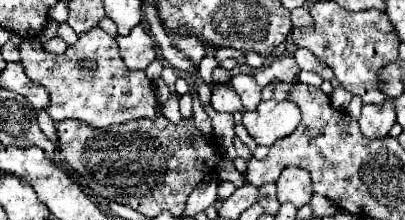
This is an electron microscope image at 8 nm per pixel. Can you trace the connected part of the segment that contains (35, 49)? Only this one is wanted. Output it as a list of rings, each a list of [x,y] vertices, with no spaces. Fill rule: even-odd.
[[[100,27],[78,37],[78,41],[62,55],[44,51],[38,41],[22,41],[20,55],[26,75],[48,89],[50,105],[46,111],[54,121],[78,119],[92,127],[108,127],[142,117],[150,119],[158,113],[152,81],[144,71],[126,69],[114,37],[104,33]]]

